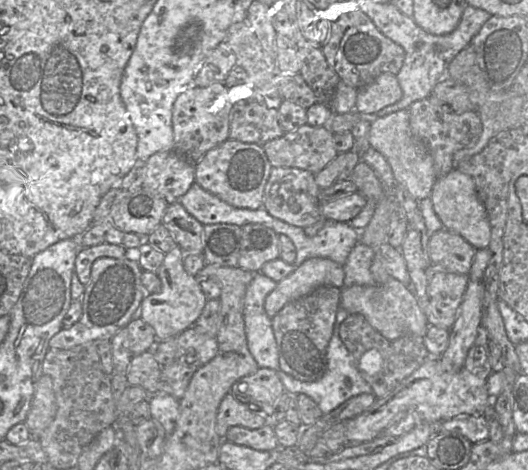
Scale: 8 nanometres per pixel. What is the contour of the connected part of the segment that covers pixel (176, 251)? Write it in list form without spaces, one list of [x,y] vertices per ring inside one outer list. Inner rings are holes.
[[[177,245],[165,253],[162,264],[156,271],[161,280],[161,290],[152,294],[145,291],[145,297],[137,315],[154,328],[158,341],[176,337],[182,331],[192,327],[207,301],[200,288],[199,278],[189,275],[184,270],[181,254],[182,249]]]

